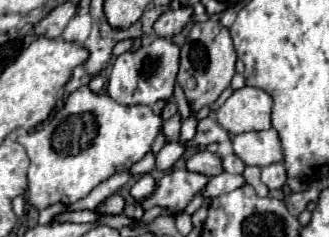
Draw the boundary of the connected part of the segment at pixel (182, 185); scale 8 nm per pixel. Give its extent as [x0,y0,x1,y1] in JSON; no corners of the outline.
[141,167,209,211]

